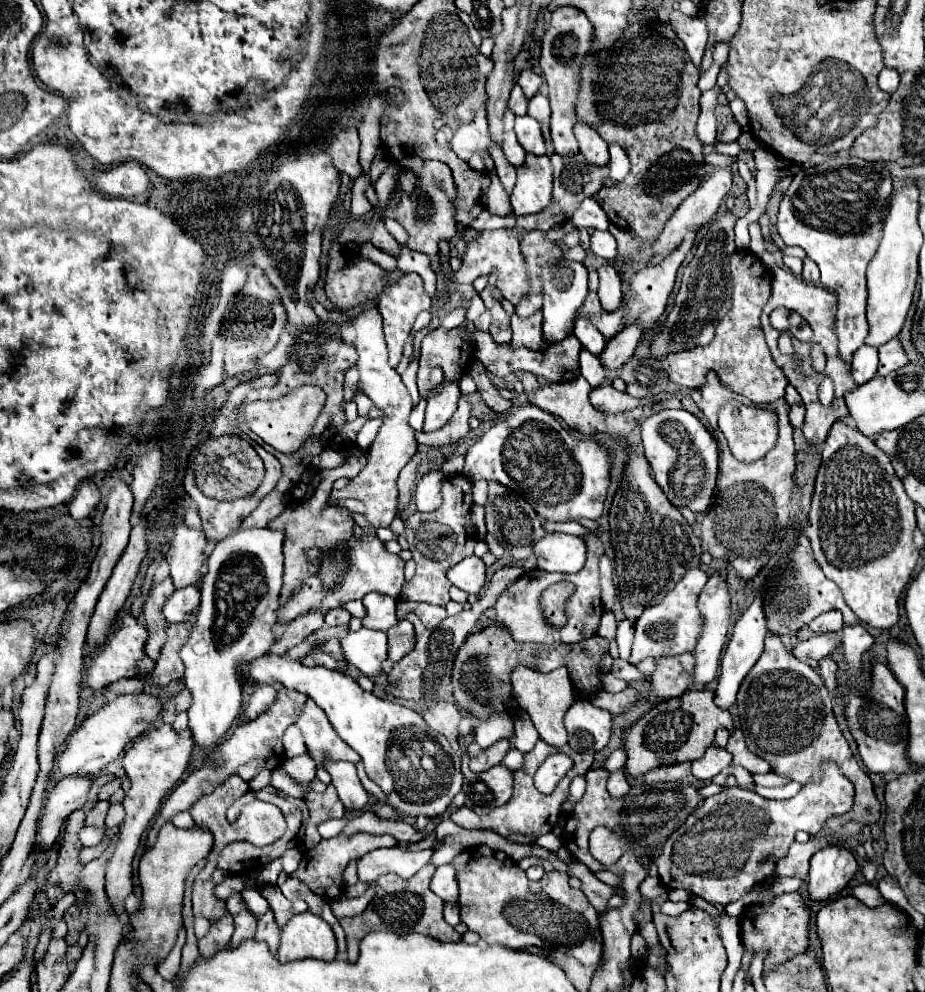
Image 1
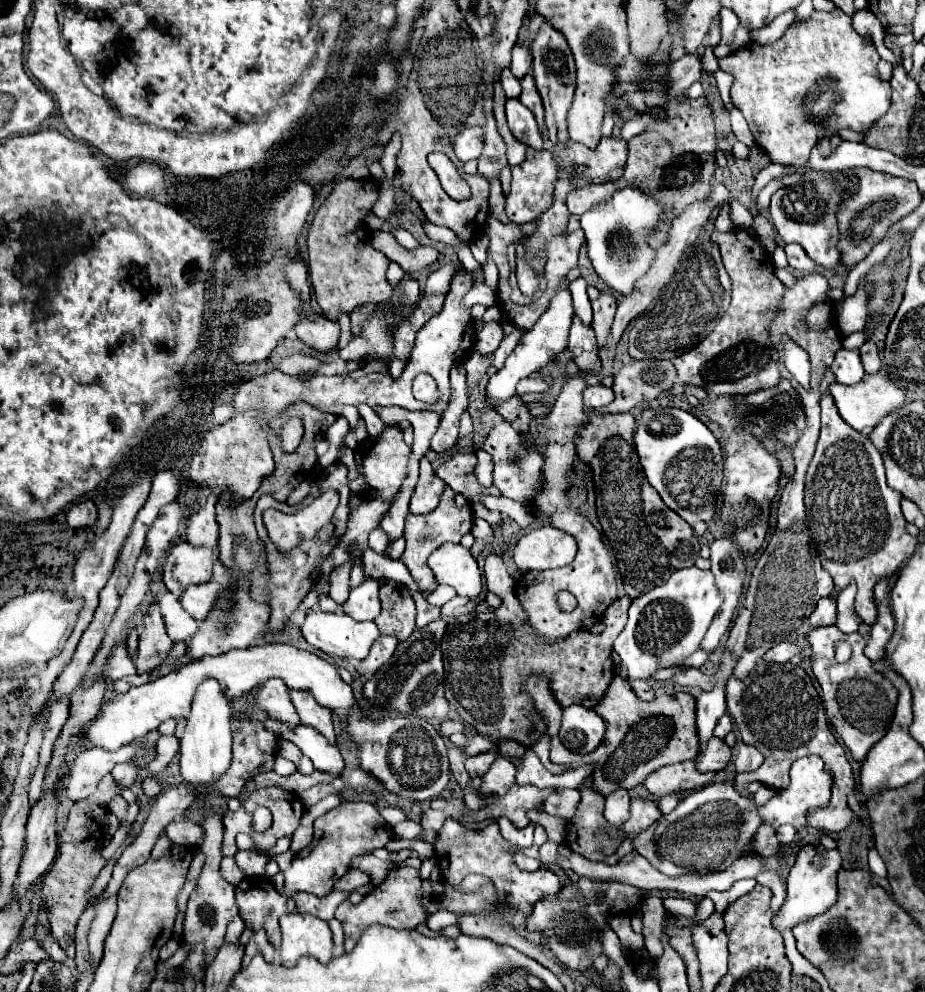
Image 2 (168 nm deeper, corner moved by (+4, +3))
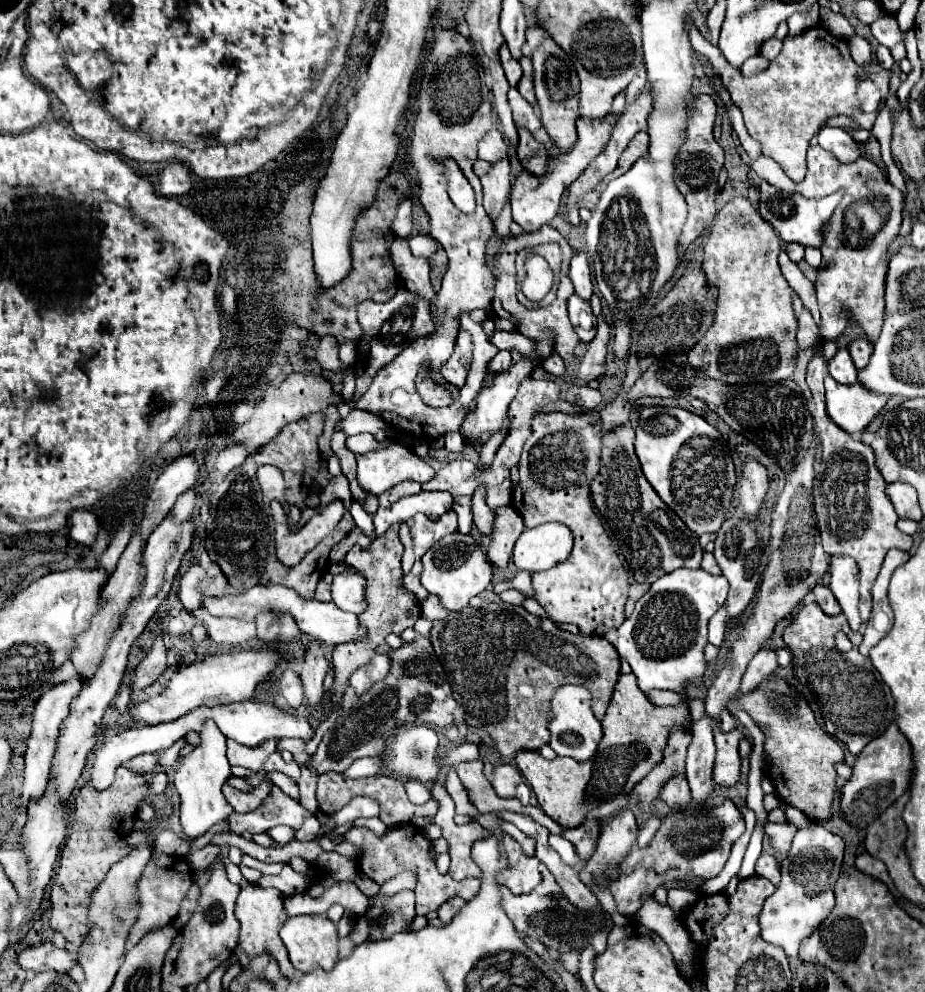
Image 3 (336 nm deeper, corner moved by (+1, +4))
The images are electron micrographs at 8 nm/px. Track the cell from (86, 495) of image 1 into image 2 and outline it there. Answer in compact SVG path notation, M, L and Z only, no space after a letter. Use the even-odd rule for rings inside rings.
M92 500L76 502L66 512L66 520L68 520L70 528L90 528L90 526L94 526L96 518L98 518L98 514L96 514L96 506Z

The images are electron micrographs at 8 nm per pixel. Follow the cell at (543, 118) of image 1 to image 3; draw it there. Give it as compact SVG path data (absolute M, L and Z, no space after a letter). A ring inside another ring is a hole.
M523 57L521 59L521 67L523 67L523 77L519 81L519 93L533 105L537 107L537 99L535 99L535 91L533 91L533 67L531 67L531 59Z

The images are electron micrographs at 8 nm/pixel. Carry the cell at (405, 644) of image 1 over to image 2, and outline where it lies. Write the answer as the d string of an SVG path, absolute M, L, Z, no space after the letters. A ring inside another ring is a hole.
M380 636L374 642L370 654L362 662L356 664L356 674L360 674L362 680L368 680L382 664L386 664L392 658L396 646L398 646L396 636Z

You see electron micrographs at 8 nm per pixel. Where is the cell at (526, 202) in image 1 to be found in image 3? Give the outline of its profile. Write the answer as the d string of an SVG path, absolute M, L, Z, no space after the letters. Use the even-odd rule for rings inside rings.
M609 113L607 119L601 119L601 121L591 121L586 117L577 119L578 139L575 147L569 153L549 157L547 171L543 175L533 175L527 169L523 169L519 173L519 177L515 179L513 191L511 191L511 209L513 209L513 221L519 223L523 227L523 231L537 231L541 225L551 223L551 219L559 211L561 195L583 173L587 163L591 163L591 159L595 159L595 155L599 155L599 151L603 149L603 143L607 143L607 135L611 135L611 127L615 125L617 119L619 119L619 115L615 115L615 113Z

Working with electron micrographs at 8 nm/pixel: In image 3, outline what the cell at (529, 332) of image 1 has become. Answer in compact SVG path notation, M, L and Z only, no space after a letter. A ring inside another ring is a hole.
M499 351L495 359L489 363L489 373L503 373L511 367L511 353L509 351Z

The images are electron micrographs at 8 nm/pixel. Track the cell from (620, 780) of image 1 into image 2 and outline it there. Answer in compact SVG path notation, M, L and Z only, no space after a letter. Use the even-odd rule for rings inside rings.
M620 788L616 792L612 792L606 798L606 806L604 806L604 818L614 826L620 828L630 816L630 792Z

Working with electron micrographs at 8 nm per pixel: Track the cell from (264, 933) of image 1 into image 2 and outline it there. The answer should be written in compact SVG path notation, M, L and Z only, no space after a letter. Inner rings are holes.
M264 930L254 932L254 936L250 938L250 944L248 944L246 952L244 952L244 960L242 960L242 962L244 962L244 964L248 964L248 960L250 960L256 952L260 952L268 962L276 962L274 946L268 942L268 938L266 938L266 932L264 932Z

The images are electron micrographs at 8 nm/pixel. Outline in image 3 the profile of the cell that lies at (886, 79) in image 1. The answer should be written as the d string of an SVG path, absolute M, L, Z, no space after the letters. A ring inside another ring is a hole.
M883 45L877 47L875 51L875 57L877 57L877 63L883 67L883 69L891 69L893 67L893 57L891 57L891 51Z

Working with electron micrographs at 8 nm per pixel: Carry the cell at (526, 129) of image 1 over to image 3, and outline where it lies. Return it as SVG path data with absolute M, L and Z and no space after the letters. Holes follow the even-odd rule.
M509 89L509 105L513 109L513 121L517 127L525 127L531 133L535 133L541 127L541 121L535 115L533 107L519 95L517 89Z

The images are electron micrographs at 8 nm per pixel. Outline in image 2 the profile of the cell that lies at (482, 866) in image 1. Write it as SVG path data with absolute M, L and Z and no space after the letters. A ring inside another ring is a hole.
M446 820L442 830L438 832L438 840L434 844L436 848L436 860L440 866L440 872L446 882L450 884L460 884L464 876L468 874L482 874L488 876L498 892L498 902L502 906L514 908L518 914L512 920L512 926L520 932L524 932L524 920L532 912L532 906L548 894L558 894L562 884L558 882L558 876L546 868L538 868L534 872L520 870L508 852L508 842L502 838L498 824L490 824L480 832L472 832L462 828L456 820Z

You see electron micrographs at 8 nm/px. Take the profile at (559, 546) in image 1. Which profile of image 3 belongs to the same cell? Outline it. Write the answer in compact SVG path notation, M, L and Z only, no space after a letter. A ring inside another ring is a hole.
M545 523L545 525L539 525L535 529L525 529L521 533L521 537L515 543L513 561L515 561L517 569L525 569L529 573L535 573L535 571L551 569L557 563L565 561L571 555L571 551L573 551L573 535L571 535L571 531L563 523Z

